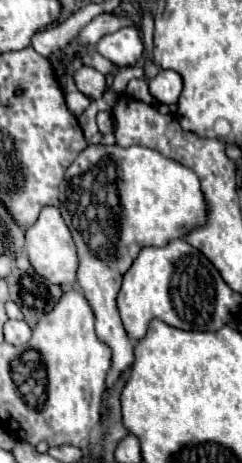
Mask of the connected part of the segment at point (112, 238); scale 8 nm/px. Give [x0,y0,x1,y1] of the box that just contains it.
[58,144,206,388]

